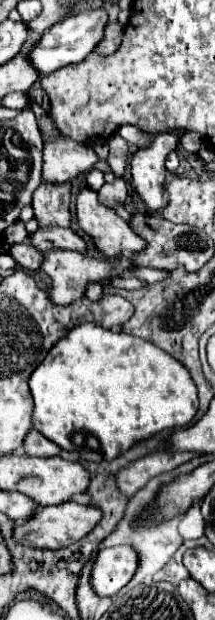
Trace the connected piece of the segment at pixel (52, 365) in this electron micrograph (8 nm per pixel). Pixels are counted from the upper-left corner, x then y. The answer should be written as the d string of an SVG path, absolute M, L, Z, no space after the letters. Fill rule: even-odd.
M80 324L70 330L32 372L30 392L34 398L32 426L62 450L78 450L82 460L102 462L112 460L120 452L126 452L134 442L148 438L164 428L186 426L198 410L198 390L188 370L158 346L130 336L124 332L112 332L96 324ZM74 436L82 436L82 446L74 444Z

